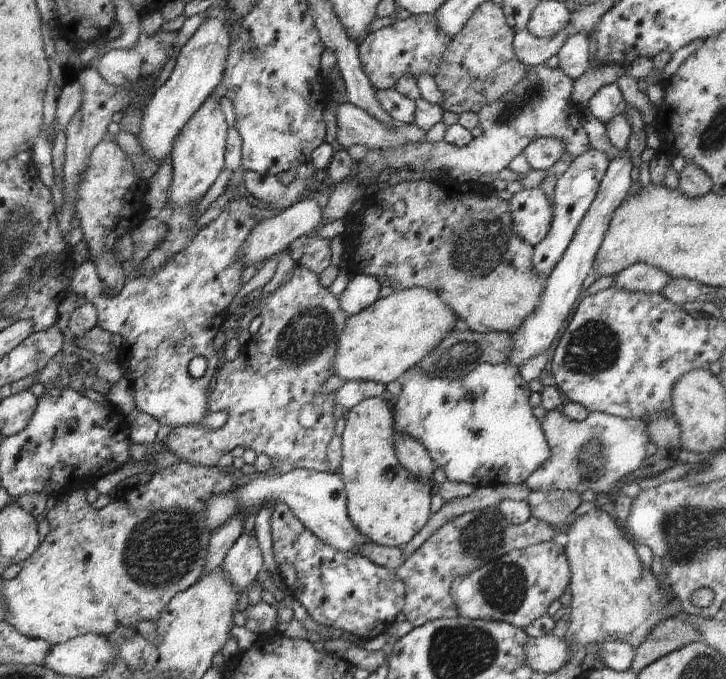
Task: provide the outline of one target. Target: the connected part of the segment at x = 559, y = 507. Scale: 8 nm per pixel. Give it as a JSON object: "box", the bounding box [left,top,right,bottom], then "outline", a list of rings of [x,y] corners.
{"box":[527,490,581,544],"outline":[[[551,490],[548,492],[531,491],[527,503],[531,508],[531,516],[546,521],[555,528],[556,544],[565,544],[564,534],[559,530],[566,526],[566,518],[581,504],[581,494],[576,491]]]}

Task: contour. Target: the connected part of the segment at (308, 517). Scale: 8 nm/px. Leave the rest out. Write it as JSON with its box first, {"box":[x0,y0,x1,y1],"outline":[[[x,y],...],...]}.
{"box":[205,469,372,554],"outline":[[[294,469],[286,474],[279,476],[260,476],[245,486],[237,486],[236,489],[229,491],[224,495],[213,495],[207,501],[205,507],[205,521],[207,527],[212,532],[220,528],[234,513],[244,512],[249,510],[251,506],[256,504],[264,504],[266,501],[280,501],[290,507],[290,510],[296,515],[296,518],[302,522],[308,530],[311,530],[322,542],[328,546],[343,553],[360,554],[360,547],[366,543],[372,543],[369,538],[362,534],[356,527],[353,526],[351,518],[347,511],[347,494],[344,483],[337,472],[319,473],[314,469]]]}

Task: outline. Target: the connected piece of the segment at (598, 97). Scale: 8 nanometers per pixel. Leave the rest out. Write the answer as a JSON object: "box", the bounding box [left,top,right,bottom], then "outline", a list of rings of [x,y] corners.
{"box":[588,83,626,126],"outline":[[[612,83],[597,90],[588,101],[590,112],[606,126],[616,115],[622,115],[626,101],[619,86]]]}

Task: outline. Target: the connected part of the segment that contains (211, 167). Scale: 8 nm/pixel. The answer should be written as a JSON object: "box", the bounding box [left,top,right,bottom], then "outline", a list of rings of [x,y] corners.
{"box":[167,94,228,208],"outline":[[[213,94],[208,96],[173,142],[171,150],[173,181],[169,188],[167,208],[198,204],[214,184],[214,180],[225,167],[225,142],[228,128],[220,109],[220,99]]]}

